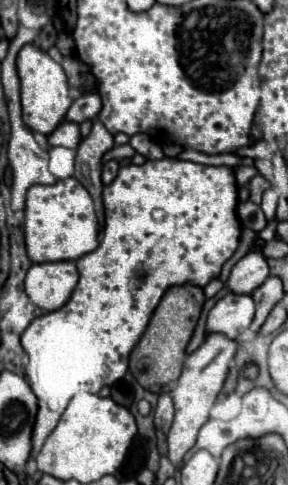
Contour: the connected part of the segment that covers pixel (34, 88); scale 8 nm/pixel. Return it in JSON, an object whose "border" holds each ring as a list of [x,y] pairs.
{"border":[[[26,44],[18,52],[16,70],[18,70],[18,78],[20,78],[22,118],[24,118],[26,126],[32,128],[32,130],[36,130],[36,132],[40,132],[40,134],[50,134],[64,120],[64,112],[72,104],[64,68],[58,62],[54,62],[48,56],[48,52],[44,52],[36,44]]]}

